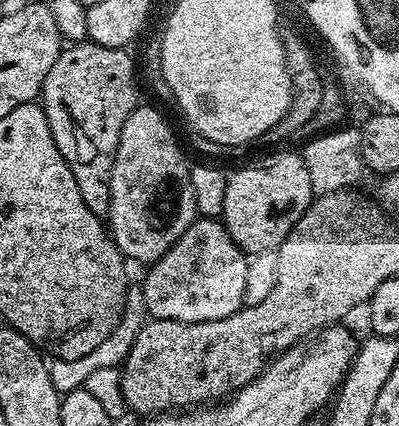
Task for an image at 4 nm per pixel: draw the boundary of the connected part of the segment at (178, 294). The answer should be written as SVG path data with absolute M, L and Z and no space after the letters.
M198 217L196 222L175 240L175 244L158 262L148 267L149 275L141 286L150 319L162 318L176 322L206 322L207 320L223 320L234 314L245 305L247 292L247 268L249 258L245 251L239 249L235 240L225 230L224 221L216 218Z

